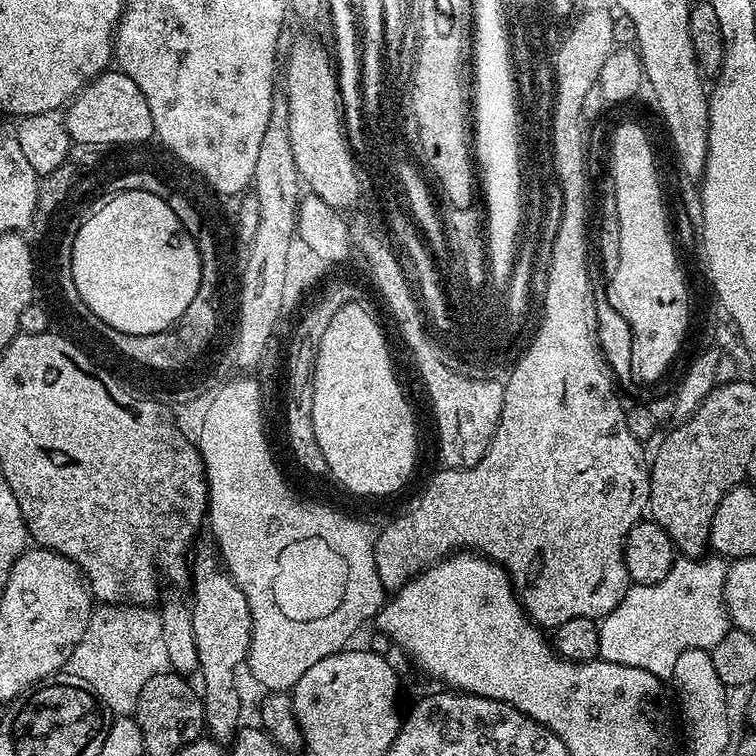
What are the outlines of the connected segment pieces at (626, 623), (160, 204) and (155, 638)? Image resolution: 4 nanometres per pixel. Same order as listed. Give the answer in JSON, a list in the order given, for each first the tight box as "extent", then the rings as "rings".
[{"extent":[599,554,730,678],"rings":[[[715,554],[678,558],[662,582],[632,584],[614,611],[599,621],[599,659],[645,668],[650,674],[668,678],[682,650],[711,650],[730,627],[724,605],[727,569],[728,564]]]},{"extent":[73,191,200,335],"rings":[[[155,191],[117,192],[84,221],[73,244],[74,285],[83,302],[114,330],[130,335],[153,335],[173,327],[197,293],[195,260],[200,257],[193,233],[186,231],[167,199]]]},{"extent":[63,602,170,716],"rings":[[[123,602],[100,604],[93,609],[86,632],[63,666],[63,671],[89,682],[101,704],[116,716],[131,715],[142,686],[155,674],[170,669],[159,613],[150,606]]]}]

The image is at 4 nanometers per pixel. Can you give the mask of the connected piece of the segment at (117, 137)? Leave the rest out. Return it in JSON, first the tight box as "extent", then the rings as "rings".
{"extent":[62,70,152,146],"rings":[[[109,70],[95,76],[67,108],[68,113],[63,113],[62,119],[68,137],[75,143],[140,146],[140,137],[149,136],[152,118],[150,106],[146,106],[146,94],[142,94],[130,77],[119,70]]]}

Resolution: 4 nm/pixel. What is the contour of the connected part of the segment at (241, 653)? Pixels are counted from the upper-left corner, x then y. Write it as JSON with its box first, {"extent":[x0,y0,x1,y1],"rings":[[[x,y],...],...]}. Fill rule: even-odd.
{"extent":[190,543,252,746],"rings":[[[215,543],[195,545],[190,556],[190,572],[192,568],[192,621],[194,622],[194,646],[198,650],[198,677],[204,683],[202,688],[202,699],[204,701],[204,727],[207,735],[221,746],[231,745],[236,739],[237,732],[242,727],[240,721],[240,710],[242,703],[239,692],[236,689],[237,669],[248,659],[250,650],[250,638],[252,637],[252,615],[250,606],[246,602],[246,594],[242,594],[240,587],[232,580],[227,571],[222,567],[222,561],[218,555]]]}

